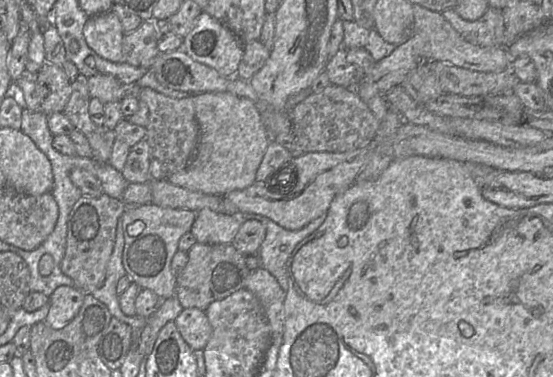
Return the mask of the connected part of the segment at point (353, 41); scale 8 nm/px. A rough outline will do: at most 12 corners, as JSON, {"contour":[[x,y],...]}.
{"contour":[[343,20],[342,47],[364,48],[374,62],[396,45],[375,28]]}

